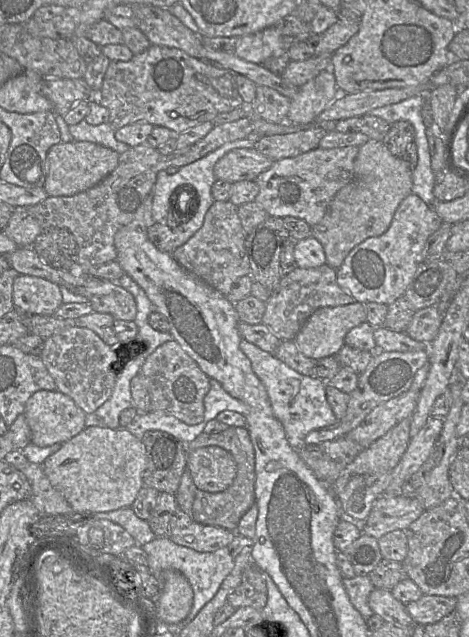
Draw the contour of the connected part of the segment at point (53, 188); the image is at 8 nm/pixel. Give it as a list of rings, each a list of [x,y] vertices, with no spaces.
[[[86,141],[60,142],[47,155],[44,190],[48,196],[72,196],[85,191],[107,177],[118,165],[120,154],[100,144]]]

